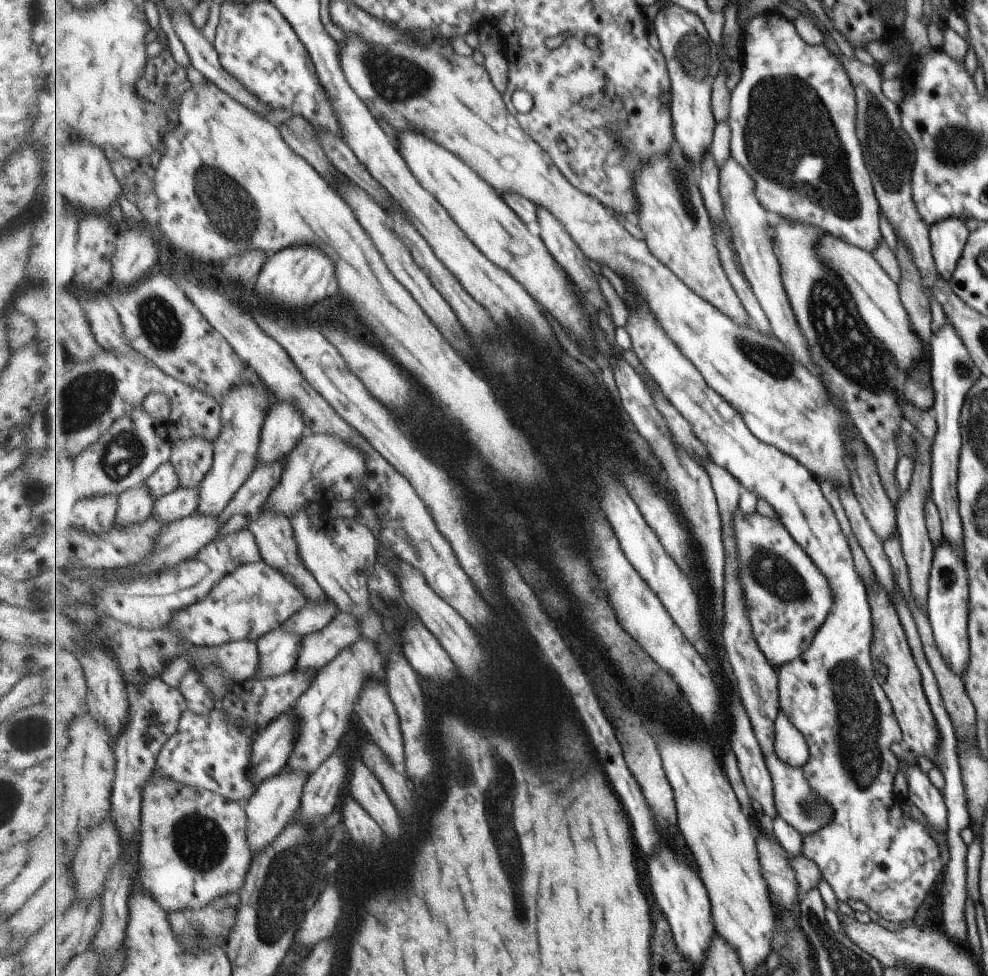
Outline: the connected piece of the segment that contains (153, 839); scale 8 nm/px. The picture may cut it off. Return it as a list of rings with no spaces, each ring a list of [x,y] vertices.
[[[156,771],[146,784],[143,798],[140,882],[166,912],[172,914],[206,908],[222,896],[236,894],[245,888],[255,862],[253,842],[250,841],[250,816],[245,804],[210,790],[180,788],[178,782],[168,780]]]

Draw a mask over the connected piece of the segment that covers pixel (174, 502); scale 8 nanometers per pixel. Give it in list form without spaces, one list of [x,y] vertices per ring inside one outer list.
[[[181,488],[173,494],[160,497],[153,513],[160,522],[171,523],[192,516],[197,512],[202,502],[202,488]]]

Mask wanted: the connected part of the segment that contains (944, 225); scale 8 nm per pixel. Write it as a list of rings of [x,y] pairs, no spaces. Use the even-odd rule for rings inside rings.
[[[958,218],[942,220],[929,228],[932,258],[946,284],[950,284],[968,236],[965,222]]]

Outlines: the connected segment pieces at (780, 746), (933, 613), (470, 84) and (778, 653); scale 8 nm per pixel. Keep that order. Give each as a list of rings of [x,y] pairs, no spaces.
[[[783,709],[778,718],[776,750],[778,750],[778,756],[782,756],[784,762],[792,766],[806,767],[812,758],[806,736],[798,730],[796,724],[792,724],[792,720]]]
[[[944,541],[936,546],[933,552],[933,562],[929,573],[929,592],[927,614],[932,628],[933,638],[941,656],[946,660],[950,672],[954,672],[960,680],[968,672],[970,660],[970,646],[968,643],[968,610],[969,610],[969,583],[965,560],[958,552]]]
[[[347,34],[346,44],[340,48],[340,56],[350,84],[376,118],[385,119],[396,130],[414,128],[416,132],[426,132],[426,136],[438,140],[438,144],[450,148],[456,156],[462,156],[462,160],[466,160],[466,164],[470,164],[476,172],[482,172],[482,176],[486,176],[486,180],[490,180],[490,184],[494,184],[494,188],[498,188],[502,194],[520,192],[536,205],[550,208],[550,212],[558,216],[558,220],[568,228],[568,232],[590,259],[598,265],[606,264],[619,277],[626,276],[632,280],[632,284],[638,288],[638,294],[646,298],[652,312],[656,312],[658,322],[664,324],[664,330],[672,336],[680,350],[694,362],[714,390],[720,392],[742,414],[758,437],[794,456],[814,476],[821,476],[829,481],[836,490],[838,486],[851,486],[850,470],[846,464],[846,442],[850,440],[850,436],[858,436],[859,433],[856,429],[848,430],[849,418],[840,414],[830,402],[828,390],[820,378],[808,366],[804,366],[774,332],[766,335],[754,324],[742,326],[733,317],[727,316],[705,300],[676,276],[673,269],[656,257],[646,239],[638,240],[636,236],[632,236],[632,232],[620,220],[616,220],[612,209],[576,188],[540,142],[530,136],[518,118],[510,113],[505,95],[496,87],[488,68],[478,64],[473,57],[456,53],[453,57],[442,56],[439,44],[427,48],[404,42],[384,46],[372,44],[352,34]]]
[[[738,510],[733,518],[733,524],[736,530],[738,554],[740,554],[742,584],[746,590],[746,606],[754,626],[756,640],[760,642],[760,648],[764,650],[770,663],[775,668],[784,668],[786,664],[797,660],[813,647],[814,636],[824,624],[832,608],[834,594],[821,568],[806,552],[806,548],[798,544],[797,538],[790,533],[781,518],[766,518],[764,514],[757,511],[754,514],[744,514],[742,510]]]

